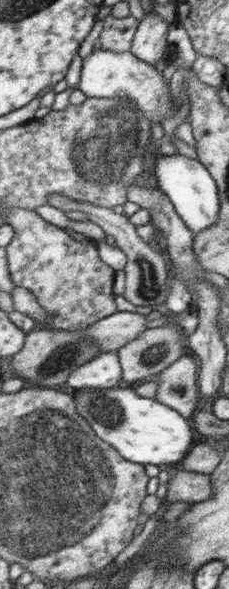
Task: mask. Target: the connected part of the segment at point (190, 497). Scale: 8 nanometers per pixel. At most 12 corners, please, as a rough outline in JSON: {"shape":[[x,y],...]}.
{"shape":[[175,469],[165,497],[192,504],[211,498],[209,474]]}

